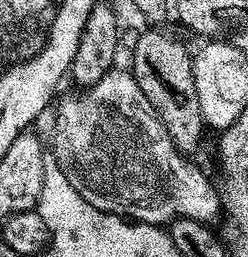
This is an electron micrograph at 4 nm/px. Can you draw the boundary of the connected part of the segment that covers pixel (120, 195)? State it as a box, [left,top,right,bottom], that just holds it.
[50,69,221,227]

